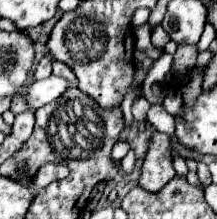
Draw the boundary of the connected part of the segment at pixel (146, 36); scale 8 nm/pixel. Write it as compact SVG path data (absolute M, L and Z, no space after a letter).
M147 23L135 28L134 36L135 36L135 47L140 49L144 49L148 56L153 59L153 50L151 50L151 33L149 30L149 26Z

